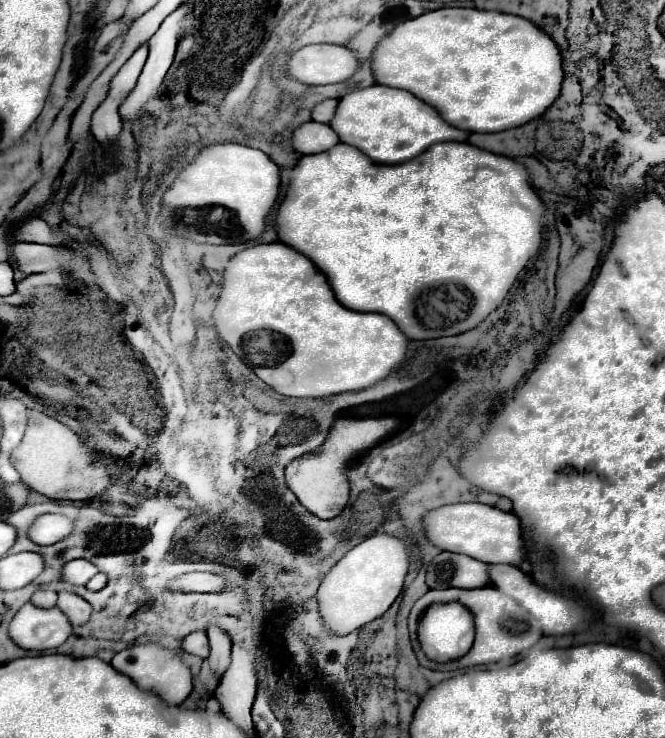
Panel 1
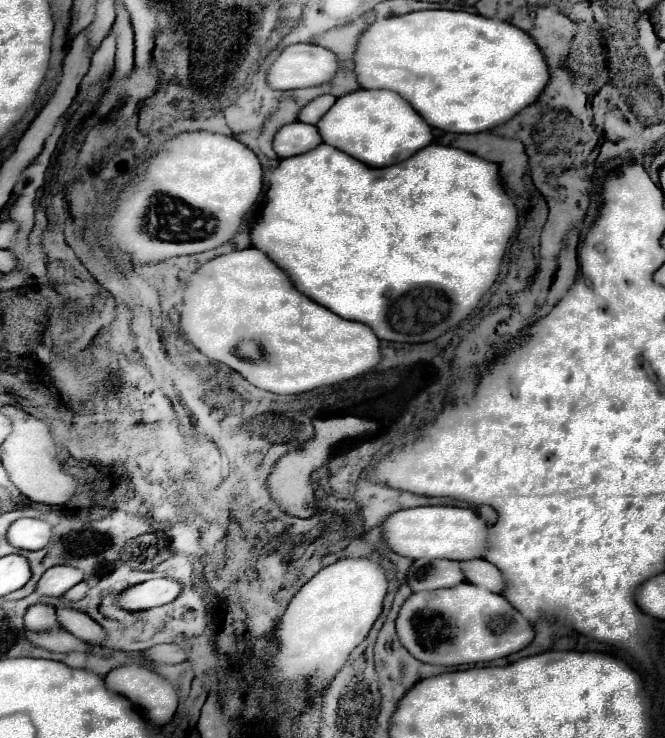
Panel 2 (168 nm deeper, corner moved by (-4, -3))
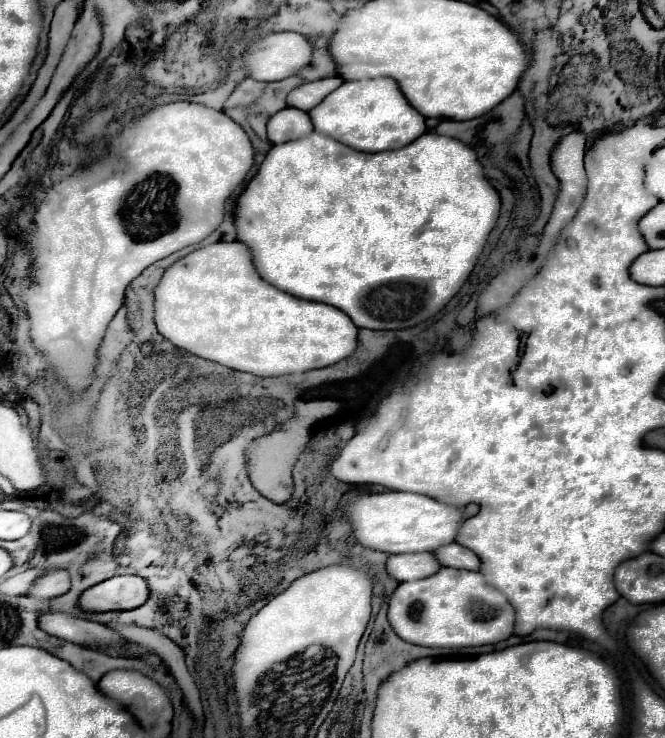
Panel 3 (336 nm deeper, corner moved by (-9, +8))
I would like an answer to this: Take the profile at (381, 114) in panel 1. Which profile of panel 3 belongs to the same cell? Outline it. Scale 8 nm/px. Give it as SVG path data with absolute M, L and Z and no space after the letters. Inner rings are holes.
M391 77L345 81L339 89L329 93L329 97L325 97L317 109L311 109L309 115L317 133L325 133L365 153L401 149L427 131L425 117L421 117L421 113L409 105L397 81Z

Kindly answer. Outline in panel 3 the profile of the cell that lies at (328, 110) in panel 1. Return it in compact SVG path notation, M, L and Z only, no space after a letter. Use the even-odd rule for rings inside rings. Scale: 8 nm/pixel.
M329 77L329 79L319 79L319 81L305 83L305 85L297 87L297 89L293 89L293 93L289 93L289 107L309 111L309 109L317 107L341 83L343 83L341 77Z

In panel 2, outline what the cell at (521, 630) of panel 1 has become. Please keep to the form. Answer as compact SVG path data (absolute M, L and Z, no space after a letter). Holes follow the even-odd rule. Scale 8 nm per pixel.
M464 582L464 584L458 584L456 588L440 588L436 592L416 592L412 594L400 608L398 612L398 618L396 618L396 632L398 632L398 638L400 642L404 644L404 648L408 648L408 652L412 652L412 656L416 656L420 662L426 662L426 664L442 664L442 666L458 666L458 664L476 664L476 662L490 662L494 658L504 658L508 654L514 654L522 648L526 648L532 638L534 638L534 628L532 624L520 614L516 612L504 596L500 594L494 594L494 592L488 592L480 586L474 586L470 582ZM416 610L430 610L434 614L438 614L442 618L442 638L430 646L430 648L424 648L416 642L416 638L404 638L404 618L412 618L416 614Z

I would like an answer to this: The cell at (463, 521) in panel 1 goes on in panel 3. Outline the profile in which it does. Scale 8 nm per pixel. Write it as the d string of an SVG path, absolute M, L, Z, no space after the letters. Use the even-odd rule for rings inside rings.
M373 493L359 497L351 507L347 507L349 519L353 523L355 537L361 545L379 549L385 553L417 553L435 551L443 545L455 541L457 531L463 525L463 509L445 505L433 497L419 493Z

